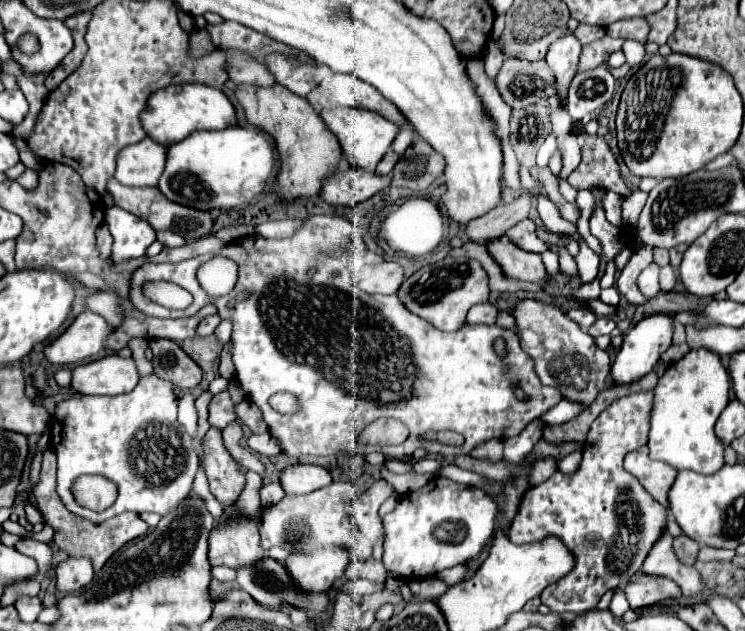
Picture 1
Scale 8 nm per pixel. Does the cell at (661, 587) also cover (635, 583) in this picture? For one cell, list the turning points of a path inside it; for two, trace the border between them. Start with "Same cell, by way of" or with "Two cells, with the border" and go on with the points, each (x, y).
Same cell, by way of (647, 586)

